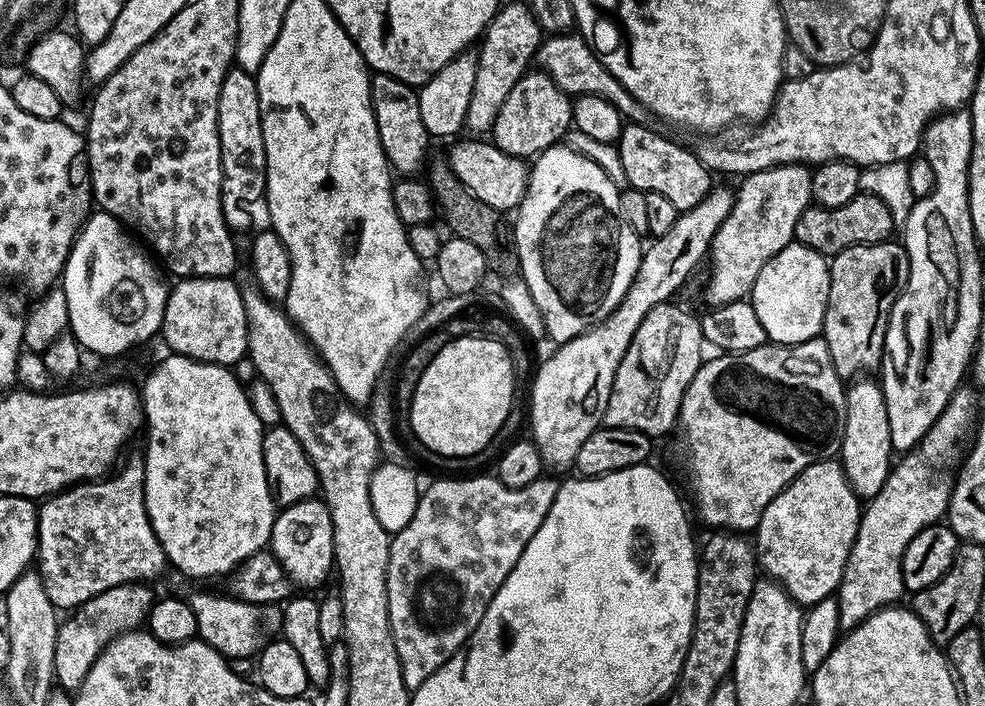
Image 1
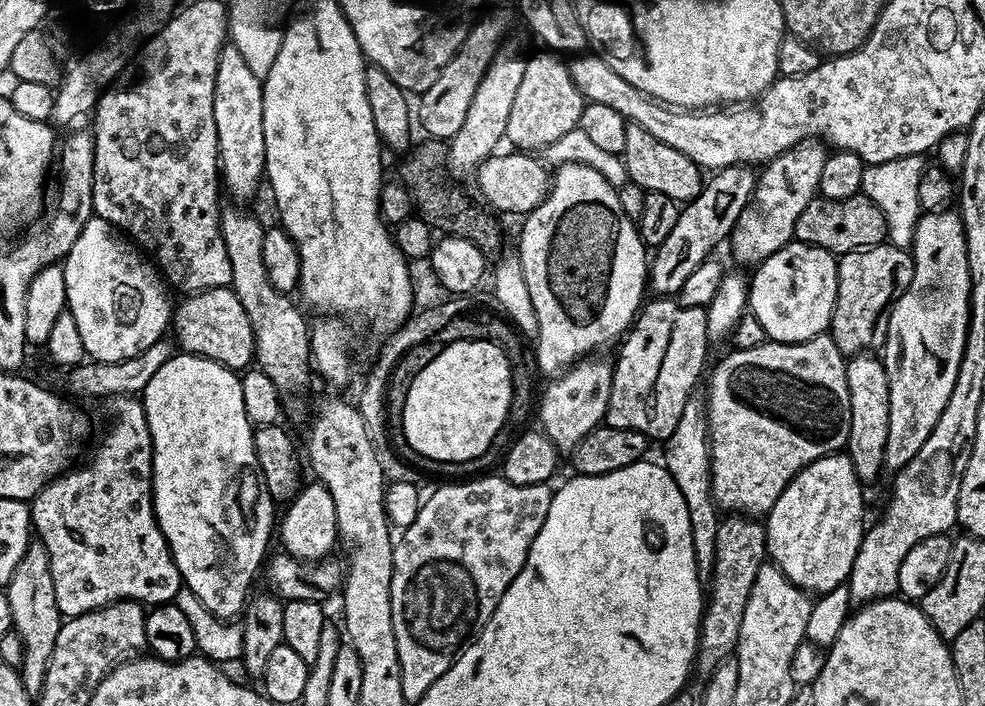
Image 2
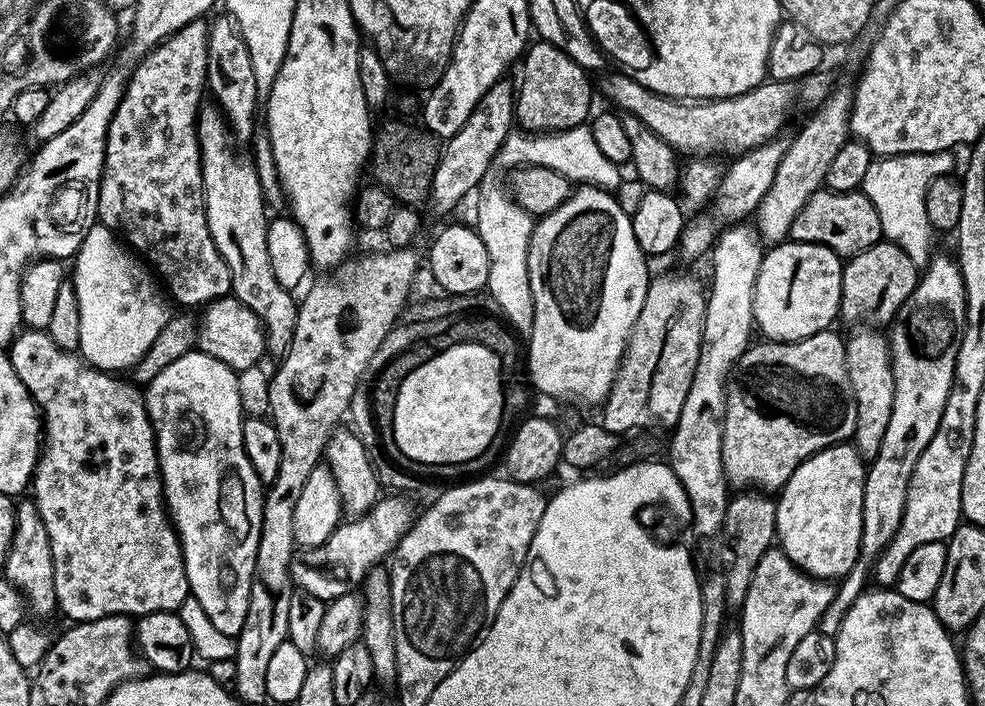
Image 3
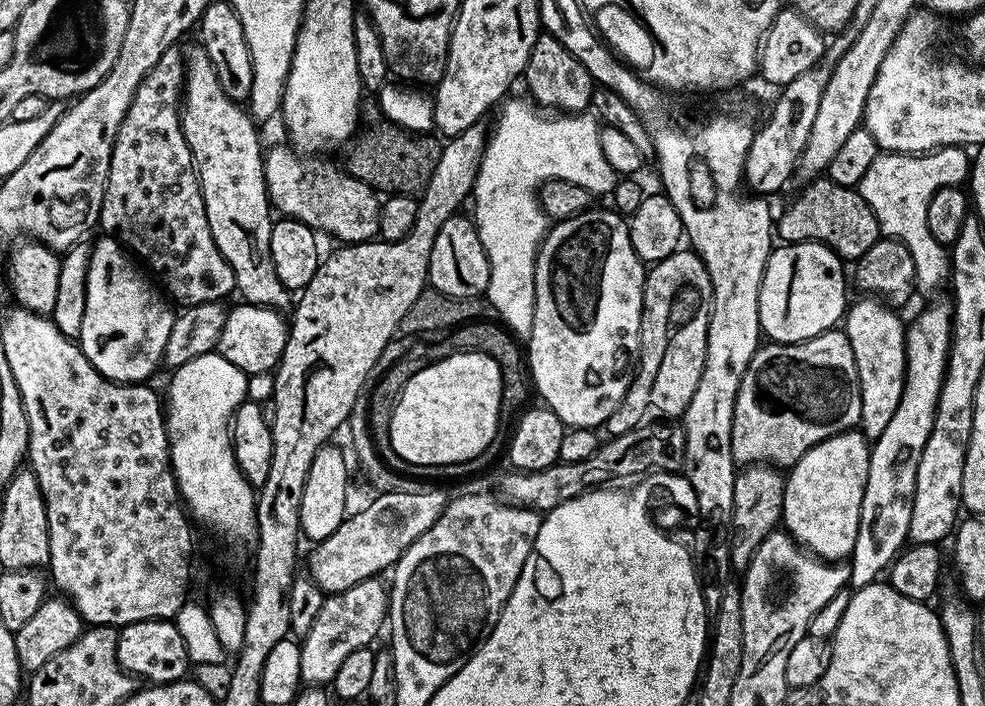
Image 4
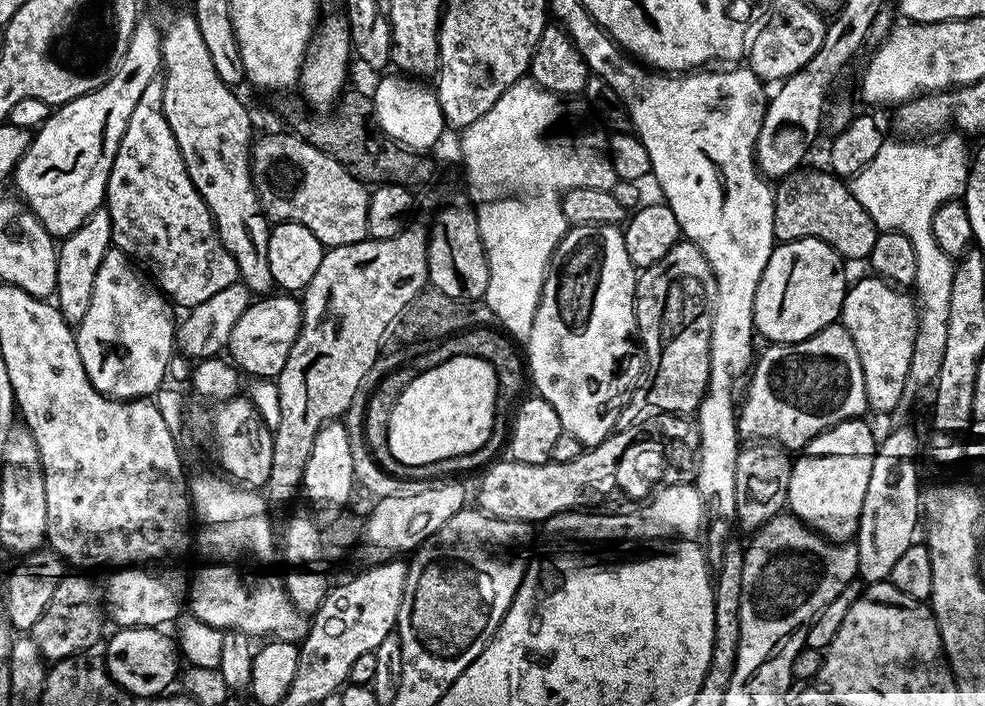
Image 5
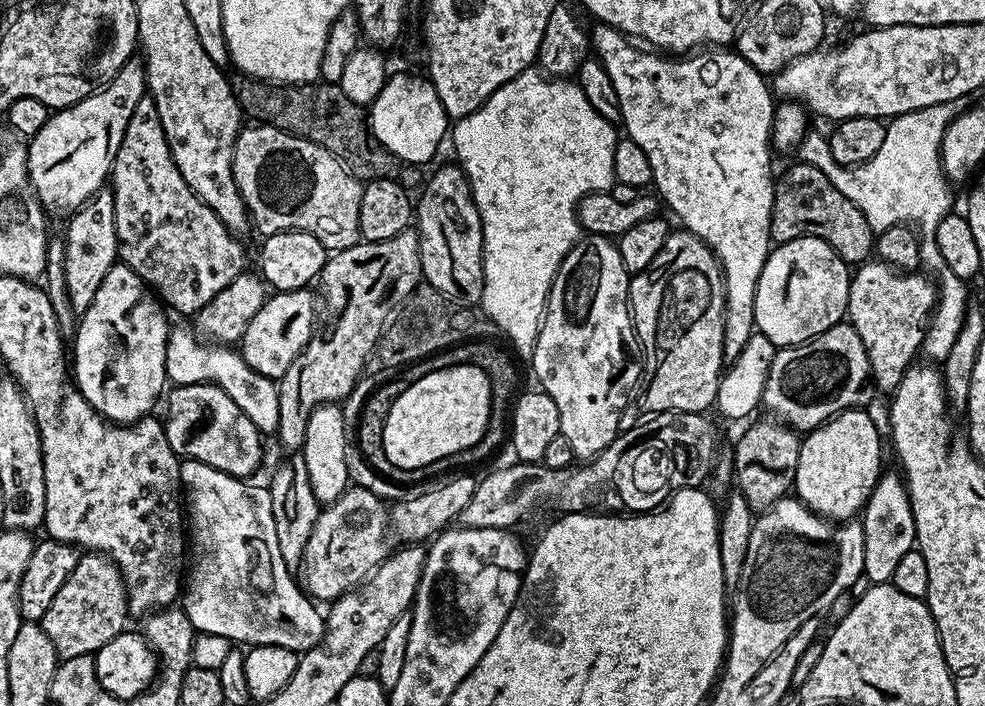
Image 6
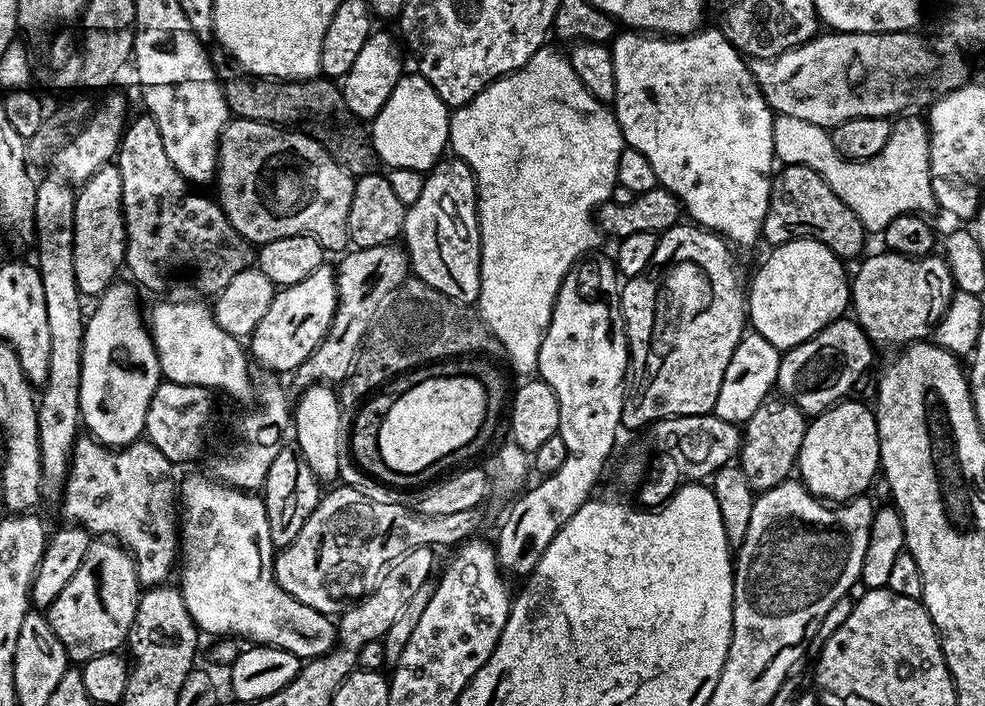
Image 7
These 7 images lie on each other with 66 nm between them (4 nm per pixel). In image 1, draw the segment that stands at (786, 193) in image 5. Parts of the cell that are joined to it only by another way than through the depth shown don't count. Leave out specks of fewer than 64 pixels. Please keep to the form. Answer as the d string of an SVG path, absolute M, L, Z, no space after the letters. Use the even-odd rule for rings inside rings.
M861 194L850 198L846 206L821 208L809 206L796 223L795 243L805 244L810 250L819 252L825 258L837 256L855 244L883 244L889 239L894 221L886 202L877 196Z

